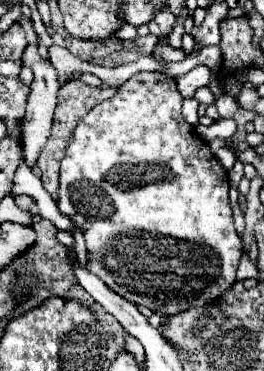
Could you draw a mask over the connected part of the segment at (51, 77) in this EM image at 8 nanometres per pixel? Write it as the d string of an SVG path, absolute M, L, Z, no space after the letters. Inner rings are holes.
M37 45L27 46L22 57L22 66L31 67L35 73L35 79L31 83L31 95L29 95L29 103L27 103L27 113L23 119L23 151L25 151L25 163L29 167L33 167L39 159L39 151L45 147L47 139L49 139L49 131L53 125L53 111L57 107L57 91L59 91L59 81L57 81L57 71L55 67L43 59L38 53Z

